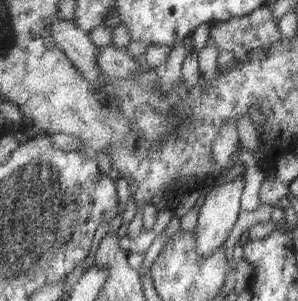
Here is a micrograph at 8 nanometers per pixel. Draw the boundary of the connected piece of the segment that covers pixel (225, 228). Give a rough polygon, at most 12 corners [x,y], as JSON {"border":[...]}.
{"border":[[244,176],[214,188],[198,209],[200,257],[228,241],[243,210]]}

